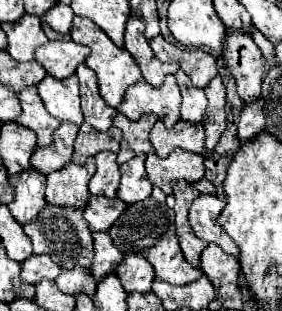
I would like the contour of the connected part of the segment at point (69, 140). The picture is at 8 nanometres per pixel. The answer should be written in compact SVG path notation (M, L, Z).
M61 123L59 129L53 133L53 143L49 147L35 147L31 155L31 167L47 175L69 163L77 131L79 131L77 125Z

